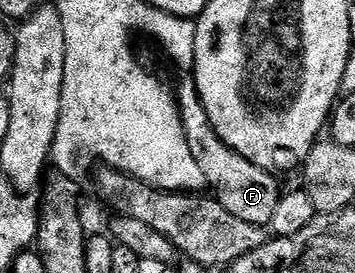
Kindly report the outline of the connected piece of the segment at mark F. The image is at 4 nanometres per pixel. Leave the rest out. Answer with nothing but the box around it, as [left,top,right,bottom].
[174,76,281,227]

